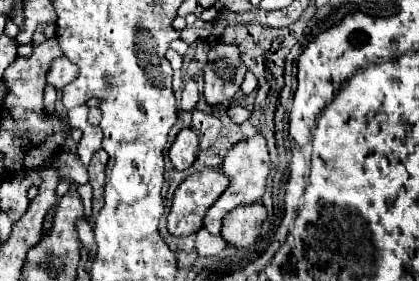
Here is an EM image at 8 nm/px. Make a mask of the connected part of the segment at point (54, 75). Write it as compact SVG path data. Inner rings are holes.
M57 57L47 73L47 83L53 87L65 87L69 81L77 77L77 65L73 65L67 57Z

